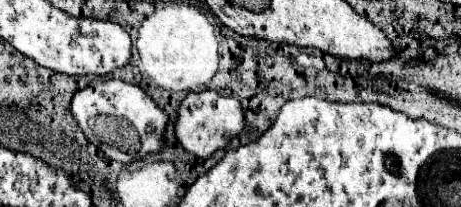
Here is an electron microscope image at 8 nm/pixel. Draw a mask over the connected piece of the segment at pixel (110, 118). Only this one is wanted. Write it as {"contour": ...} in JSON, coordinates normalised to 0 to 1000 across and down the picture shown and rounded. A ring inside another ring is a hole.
{"contour":[[[252,377],[200,396],[195,415],[165,435],[152,493],[152,531],[182,657],[239,773],[282,792],[291,773],[304,773],[299,754],[312,763],[317,744],[343,734],[351,715],[351,657],[364,560],[295,406],[278,406]]]}

